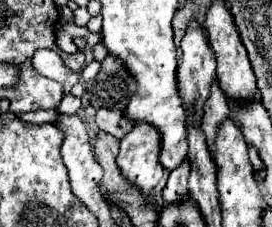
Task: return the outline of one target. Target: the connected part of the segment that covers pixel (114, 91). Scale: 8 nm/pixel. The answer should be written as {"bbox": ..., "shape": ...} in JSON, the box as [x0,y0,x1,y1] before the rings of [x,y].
{"bbox":[86,54,134,110],"shape":[[[108,54],[100,64],[98,76],[86,84],[86,92],[90,94],[88,100],[94,108],[124,110],[128,98],[134,94],[134,80],[124,66],[116,62],[112,54]]]}

